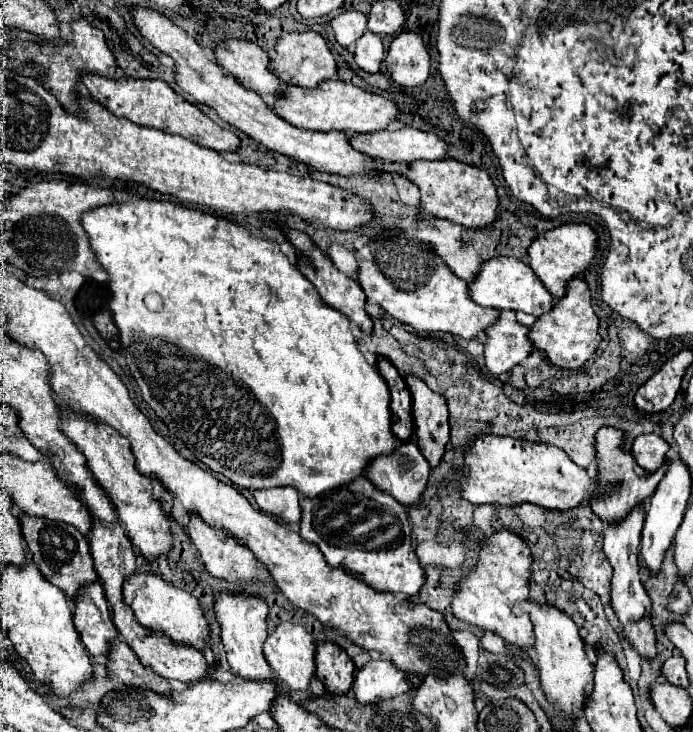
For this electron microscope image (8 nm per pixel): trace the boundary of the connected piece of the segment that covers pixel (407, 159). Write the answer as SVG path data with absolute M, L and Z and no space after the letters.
M404 126L398 130L352 134L350 144L366 156L398 164L410 164L414 160L440 160L446 158L448 150L448 144L436 134L422 132L412 126Z

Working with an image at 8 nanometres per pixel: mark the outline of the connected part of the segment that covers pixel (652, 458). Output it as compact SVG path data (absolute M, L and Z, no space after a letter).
M642 434L634 440L632 446L632 454L638 460L638 464L642 468L646 468L646 472L656 472L664 460L666 460L666 452L668 452L668 442L658 436L658 434Z

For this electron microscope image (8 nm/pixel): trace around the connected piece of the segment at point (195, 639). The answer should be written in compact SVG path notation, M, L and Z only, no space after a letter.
M136 572L130 578L126 578L126 582L122 584L122 598L124 604L132 608L140 626L164 632L172 640L194 646L202 652L208 648L208 640L210 640L208 620L204 618L198 600L186 590L180 590L170 582L164 582L154 572Z

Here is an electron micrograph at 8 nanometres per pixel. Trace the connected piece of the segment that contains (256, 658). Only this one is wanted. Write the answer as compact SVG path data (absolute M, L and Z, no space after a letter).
M218 592L214 594L214 614L220 624L220 640L224 644L228 664L234 670L236 676L244 680L264 680L264 678L276 678L272 668L266 664L266 658L262 656L262 644L268 636L268 604L260 596L246 594L246 592Z

